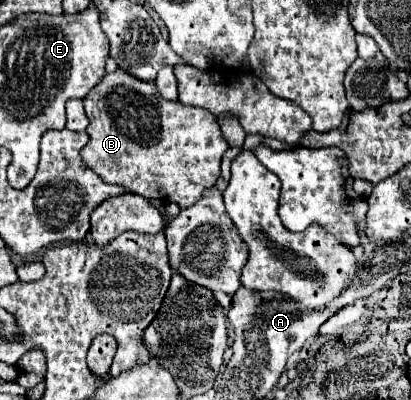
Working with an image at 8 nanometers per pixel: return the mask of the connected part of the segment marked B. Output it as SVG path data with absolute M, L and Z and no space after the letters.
M121 68L117 72L105 72L103 80L83 98L83 106L89 118L89 142L81 150L81 158L83 164L87 164L103 182L117 184L145 198L171 200L181 208L193 206L203 196L203 190L215 186L219 178L221 156L229 150L229 144L211 112L165 100L159 96L155 82L139 80Z

